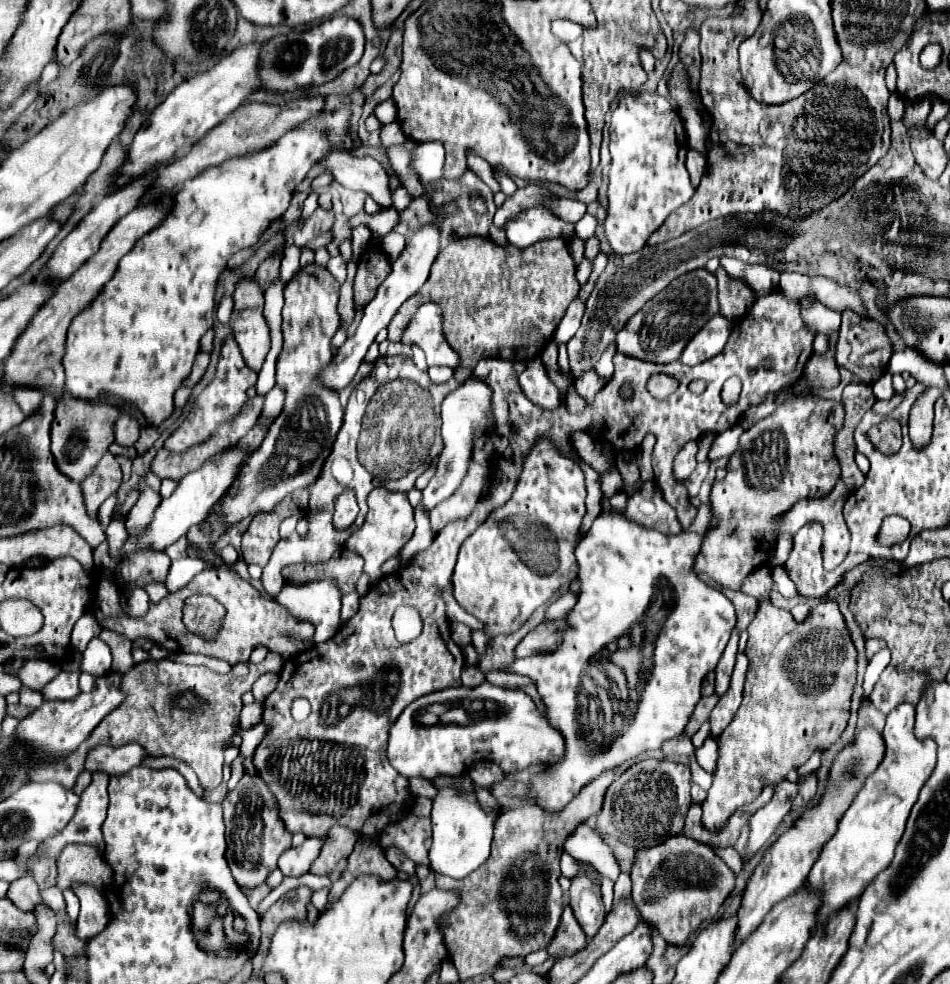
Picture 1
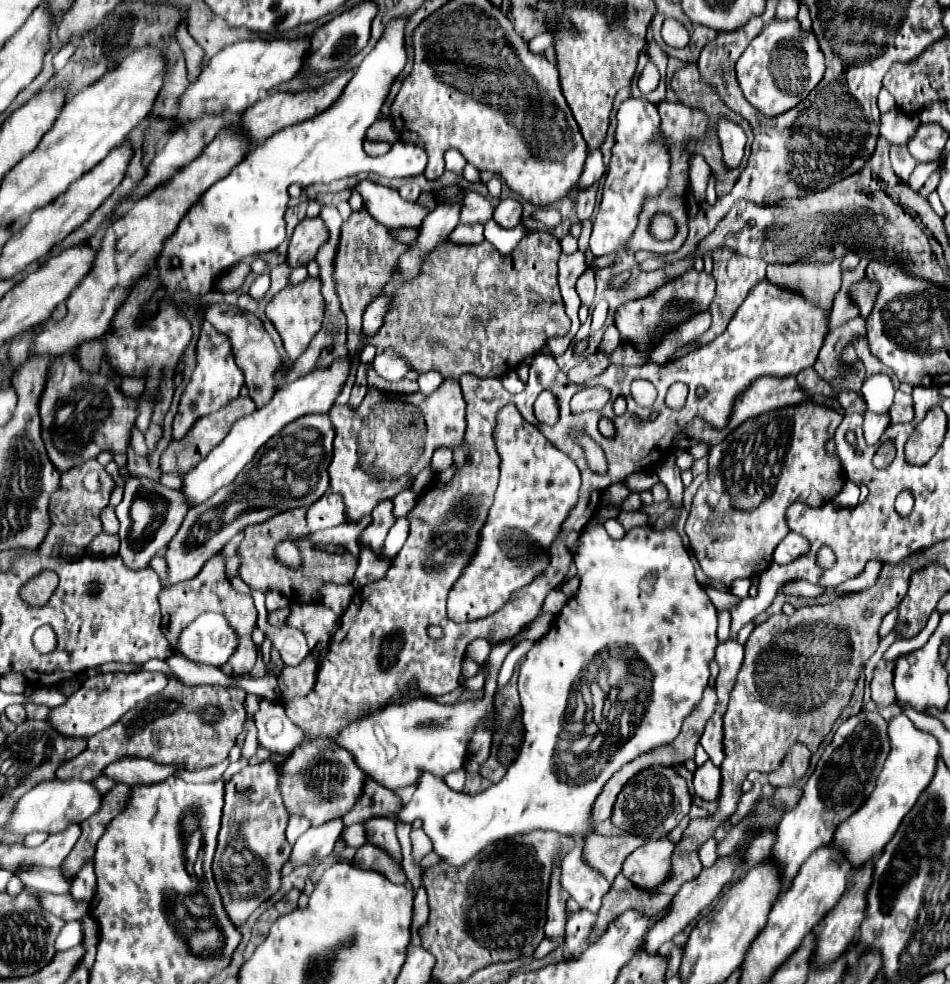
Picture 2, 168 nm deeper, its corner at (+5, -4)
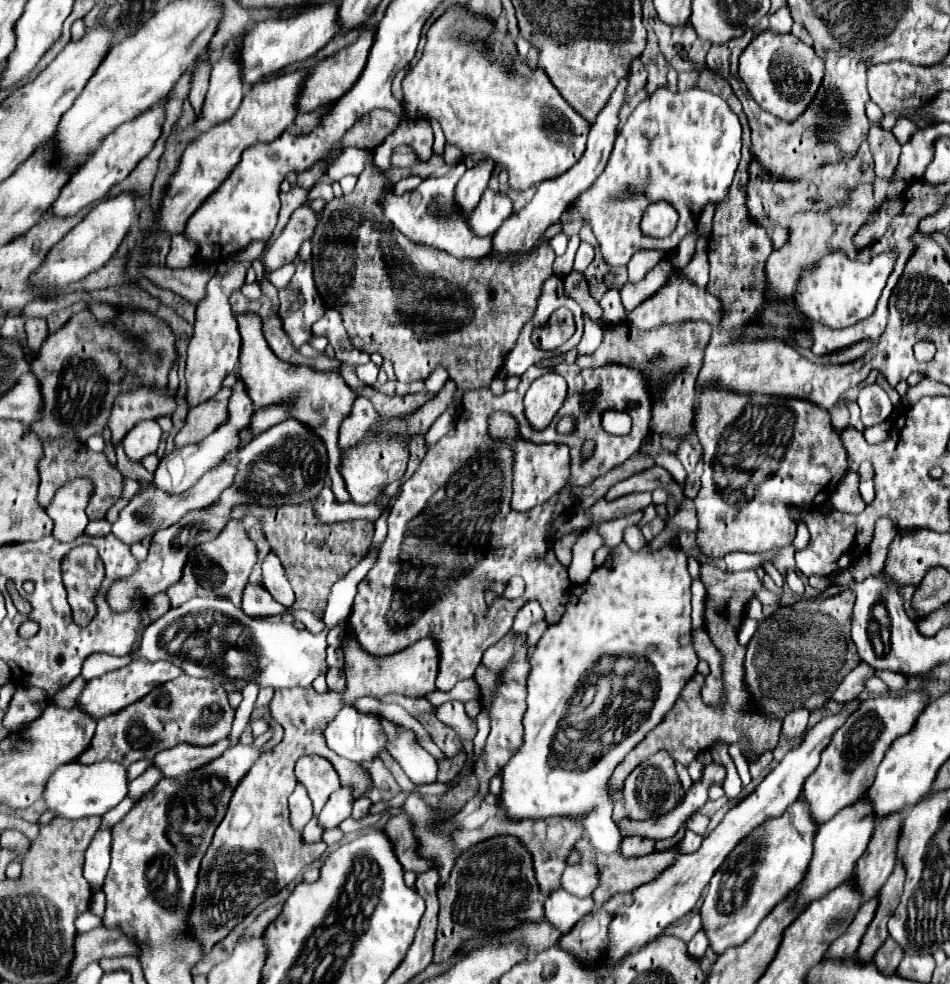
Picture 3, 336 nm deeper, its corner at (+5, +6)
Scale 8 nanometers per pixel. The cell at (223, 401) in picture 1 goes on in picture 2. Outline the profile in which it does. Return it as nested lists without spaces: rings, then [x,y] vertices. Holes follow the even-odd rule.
[[[203,323],[201,337],[197,343],[197,367],[191,375],[191,383],[187,385],[187,389],[181,395],[179,411],[173,421],[173,439],[181,439],[195,425],[195,421],[199,417],[213,413],[213,411],[225,407],[227,403],[231,403],[235,397],[239,397],[239,391],[243,385],[245,385],[243,371],[235,365],[235,359],[231,353],[231,343],[229,343],[227,335],[219,333],[209,323]]]

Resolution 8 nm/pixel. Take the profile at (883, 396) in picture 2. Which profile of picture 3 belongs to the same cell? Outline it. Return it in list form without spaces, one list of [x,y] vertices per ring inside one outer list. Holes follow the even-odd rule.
[[[877,383],[865,385],[859,393],[857,403],[861,407],[861,421],[865,427],[883,423],[893,411],[893,405],[891,405],[887,393]]]

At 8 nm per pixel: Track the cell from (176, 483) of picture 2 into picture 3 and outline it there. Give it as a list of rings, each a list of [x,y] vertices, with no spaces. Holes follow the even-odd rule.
[[[237,377],[237,383],[231,387],[231,399],[229,399],[229,405],[227,405],[227,411],[229,411],[229,419],[217,429],[213,431],[209,437],[205,437],[199,445],[187,445],[187,447],[181,447],[181,449],[175,449],[173,453],[165,455],[161,459],[156,471],[155,477],[153,477],[153,487],[161,489],[161,491],[167,491],[171,495],[179,495],[183,491],[187,491],[189,487],[193,487],[201,475],[205,475],[207,471],[211,471],[213,467],[217,467],[221,461],[227,459],[229,453],[233,451],[239,451],[241,447],[241,431],[249,427],[251,423],[251,417],[255,415],[255,407],[251,405],[251,399],[247,395],[247,389],[243,387],[243,381]]]

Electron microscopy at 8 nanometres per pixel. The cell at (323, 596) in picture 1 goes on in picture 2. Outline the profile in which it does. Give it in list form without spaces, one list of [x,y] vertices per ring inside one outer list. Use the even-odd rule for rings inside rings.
[[[323,583],[319,587],[319,605],[327,605],[333,613],[343,613],[355,595],[355,587],[351,583],[337,585],[337,583]]]

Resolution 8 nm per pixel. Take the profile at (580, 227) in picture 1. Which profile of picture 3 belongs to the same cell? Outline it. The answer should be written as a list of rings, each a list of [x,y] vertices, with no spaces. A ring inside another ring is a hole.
[[[559,233],[550,240],[549,245],[555,252],[556,256],[561,256],[565,253],[567,249],[567,245],[569,242],[569,238],[563,233]]]

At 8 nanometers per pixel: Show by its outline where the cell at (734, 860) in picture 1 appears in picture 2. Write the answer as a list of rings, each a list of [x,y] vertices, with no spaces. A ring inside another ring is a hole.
[[[709,839],[709,841],[707,841],[703,847],[701,847],[701,851],[699,851],[699,857],[701,857],[701,863],[703,863],[705,867],[711,867],[711,865],[717,861],[715,847],[717,847],[717,843],[715,843],[713,839]]]

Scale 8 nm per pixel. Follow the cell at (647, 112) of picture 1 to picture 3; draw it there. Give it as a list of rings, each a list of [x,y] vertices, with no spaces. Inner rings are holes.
[[[581,243],[577,255],[575,255],[575,263],[573,263],[573,271],[579,271],[583,273],[587,269],[587,265],[591,263],[593,259],[593,247],[589,243]]]

